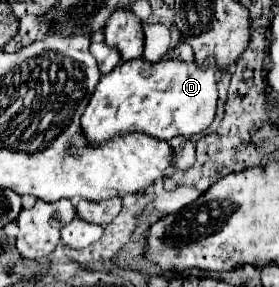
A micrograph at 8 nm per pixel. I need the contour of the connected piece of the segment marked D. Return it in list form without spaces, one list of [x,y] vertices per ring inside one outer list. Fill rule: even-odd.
[[[212,59],[202,67],[194,61],[124,61],[118,69],[100,79],[80,117],[80,127],[86,147],[100,147],[114,137],[132,133],[144,133],[162,141],[170,141],[176,135],[192,137],[214,121],[216,99],[216,67]]]

